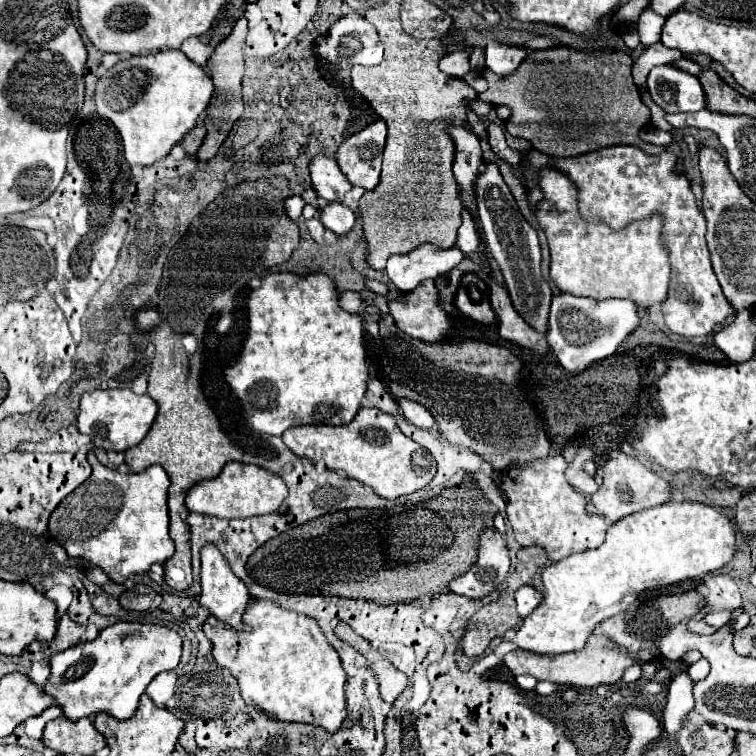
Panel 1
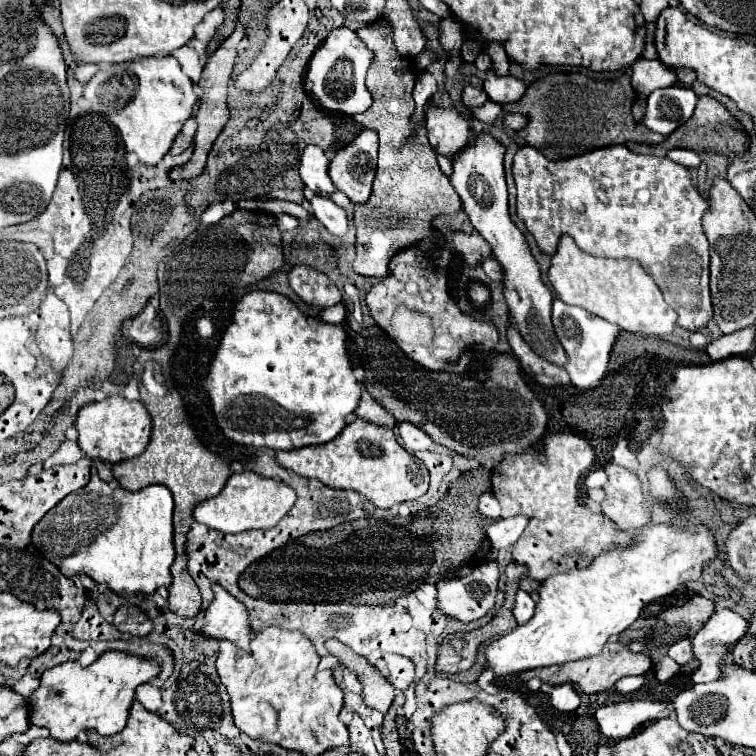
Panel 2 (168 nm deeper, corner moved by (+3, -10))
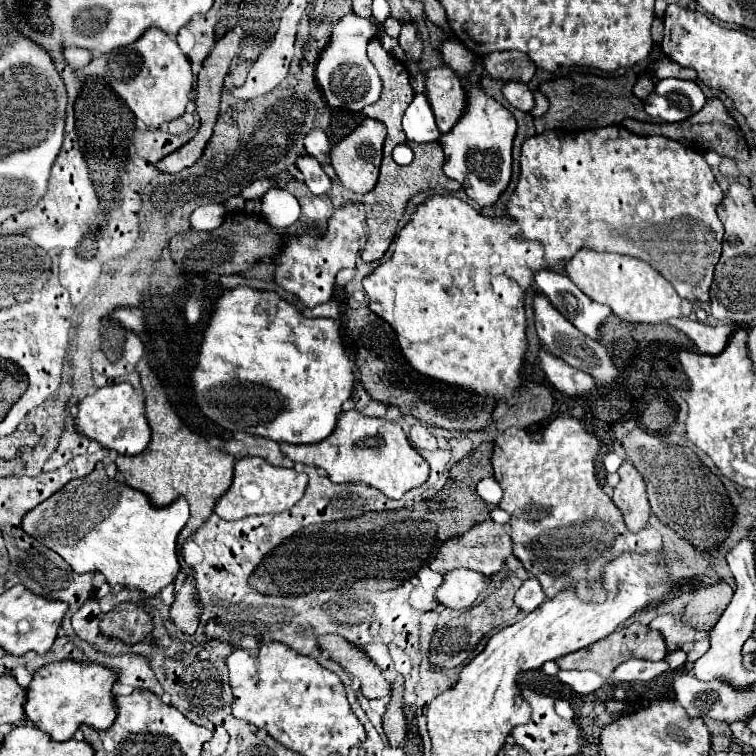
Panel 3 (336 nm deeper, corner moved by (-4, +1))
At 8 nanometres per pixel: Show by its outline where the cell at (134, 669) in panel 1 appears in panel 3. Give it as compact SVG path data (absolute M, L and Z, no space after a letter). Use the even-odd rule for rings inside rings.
M55 662L55 664L45 664L41 666L35 674L33 674L33 680L31 684L27 686L27 700L25 700L25 714L27 718L39 728L43 730L45 734L49 734L55 742L65 742L69 740L75 730L79 726L91 726L91 728L99 728L99 730L107 730L113 720L115 720L115 700L111 696L111 688L115 684L117 676L105 668L105 666L99 666L99 664L87 664L83 666L81 662Z

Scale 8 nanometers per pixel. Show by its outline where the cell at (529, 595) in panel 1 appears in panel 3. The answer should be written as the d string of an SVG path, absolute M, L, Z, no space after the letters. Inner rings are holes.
M533 576L529 580L525 580L523 586L515 592L515 604L523 612L533 612L543 600L545 600L545 594L541 590L541 584Z

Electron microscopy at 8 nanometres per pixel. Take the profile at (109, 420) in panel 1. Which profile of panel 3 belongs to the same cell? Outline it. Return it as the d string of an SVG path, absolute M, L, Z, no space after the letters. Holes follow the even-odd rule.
M113 384L95 390L93 394L85 396L77 404L79 412L75 418L75 430L89 440L97 440L103 448L115 450L123 456L135 456L141 454L151 438L149 422L145 420L145 398L143 394L135 392L131 384Z

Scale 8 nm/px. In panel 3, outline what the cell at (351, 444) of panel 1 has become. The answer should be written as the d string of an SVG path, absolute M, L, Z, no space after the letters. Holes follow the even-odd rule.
M355 410L341 412L331 436L327 436L319 444L281 444L281 452L293 462L323 468L327 476L337 484L365 482L395 500L399 500L411 488L421 486L429 476L429 464L415 452L415 448L409 444L405 432L397 422L369 418Z

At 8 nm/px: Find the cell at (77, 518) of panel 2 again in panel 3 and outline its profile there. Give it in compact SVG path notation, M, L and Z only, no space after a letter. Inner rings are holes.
M103 462L87 478L67 482L59 492L23 516L23 530L37 542L55 550L77 574L101 572L109 586L135 586L145 596L155 596L171 584L179 572L177 536L189 518L185 500L155 508L149 498L115 482L103 470Z

